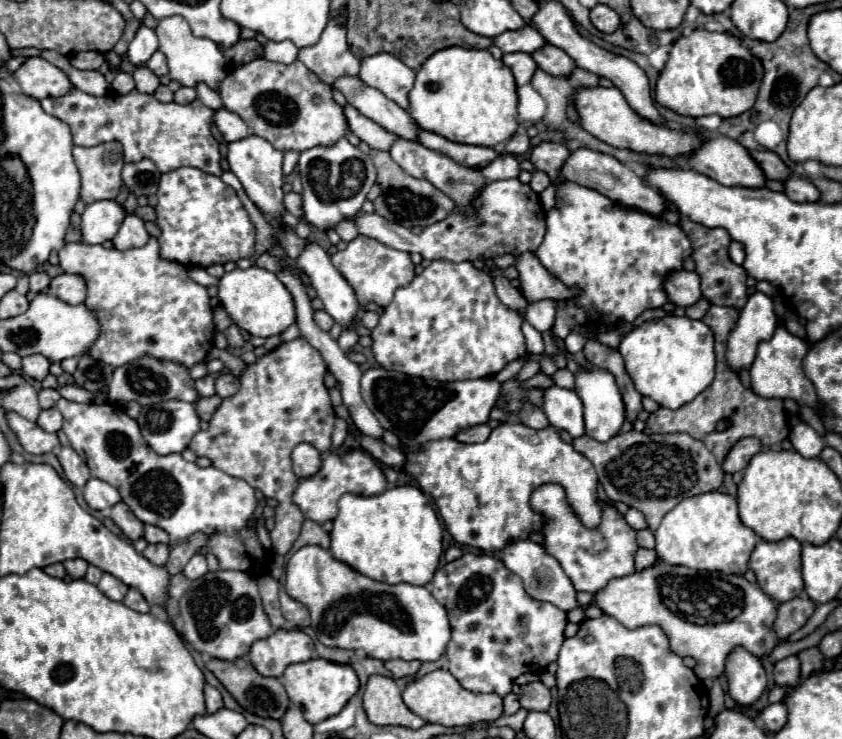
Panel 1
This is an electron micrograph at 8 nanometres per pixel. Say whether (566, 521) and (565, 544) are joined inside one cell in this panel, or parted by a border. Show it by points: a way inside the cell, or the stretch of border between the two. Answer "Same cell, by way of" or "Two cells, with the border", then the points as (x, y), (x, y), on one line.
Same cell, by way of (565, 533)

